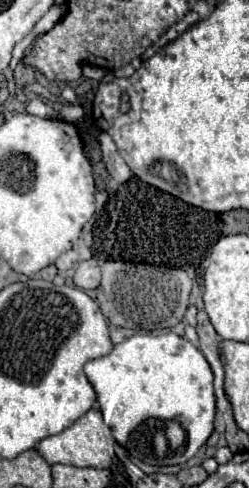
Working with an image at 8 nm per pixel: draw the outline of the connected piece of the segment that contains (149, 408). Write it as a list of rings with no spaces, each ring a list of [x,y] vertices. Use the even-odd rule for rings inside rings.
[[[133,335],[105,357],[85,365],[97,391],[101,413],[111,413],[111,431],[119,445],[149,465],[181,465],[211,437],[215,419],[213,371],[205,355],[187,339],[165,335]],[[179,423],[179,439],[167,437],[167,425]]]

